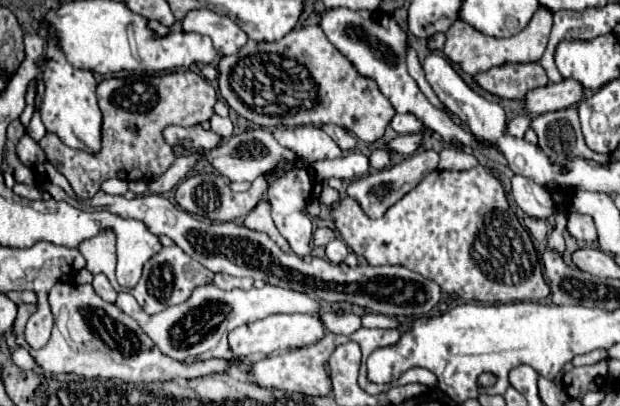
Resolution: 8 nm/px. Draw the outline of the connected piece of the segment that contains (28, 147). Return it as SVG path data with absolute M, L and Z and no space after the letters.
M29 135L21 137L21 141L17 145L17 155L19 155L21 163L25 163L27 167L33 167L33 165L45 161L45 153L37 145L37 141L33 141Z

